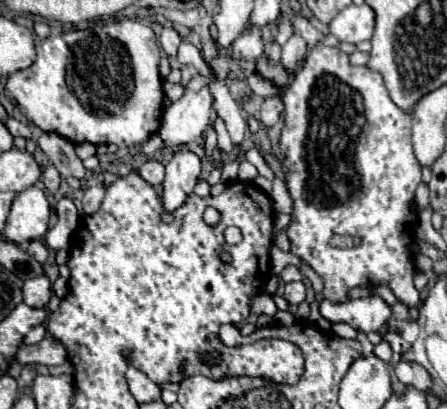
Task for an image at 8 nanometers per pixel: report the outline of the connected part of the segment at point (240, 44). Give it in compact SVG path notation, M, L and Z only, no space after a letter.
M246 22L242 34L232 44L232 56L236 60L258 60L264 54L264 40L262 40L262 28Z

